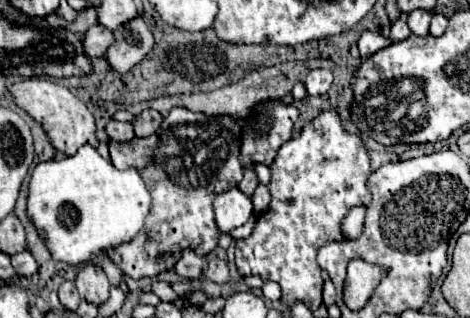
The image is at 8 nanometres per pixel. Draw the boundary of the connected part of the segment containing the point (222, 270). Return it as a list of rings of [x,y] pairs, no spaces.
[[[211,258],[209,266],[207,266],[207,272],[205,272],[205,278],[209,278],[211,282],[217,282],[217,284],[225,284],[229,280],[227,262],[219,260],[219,258]]]

